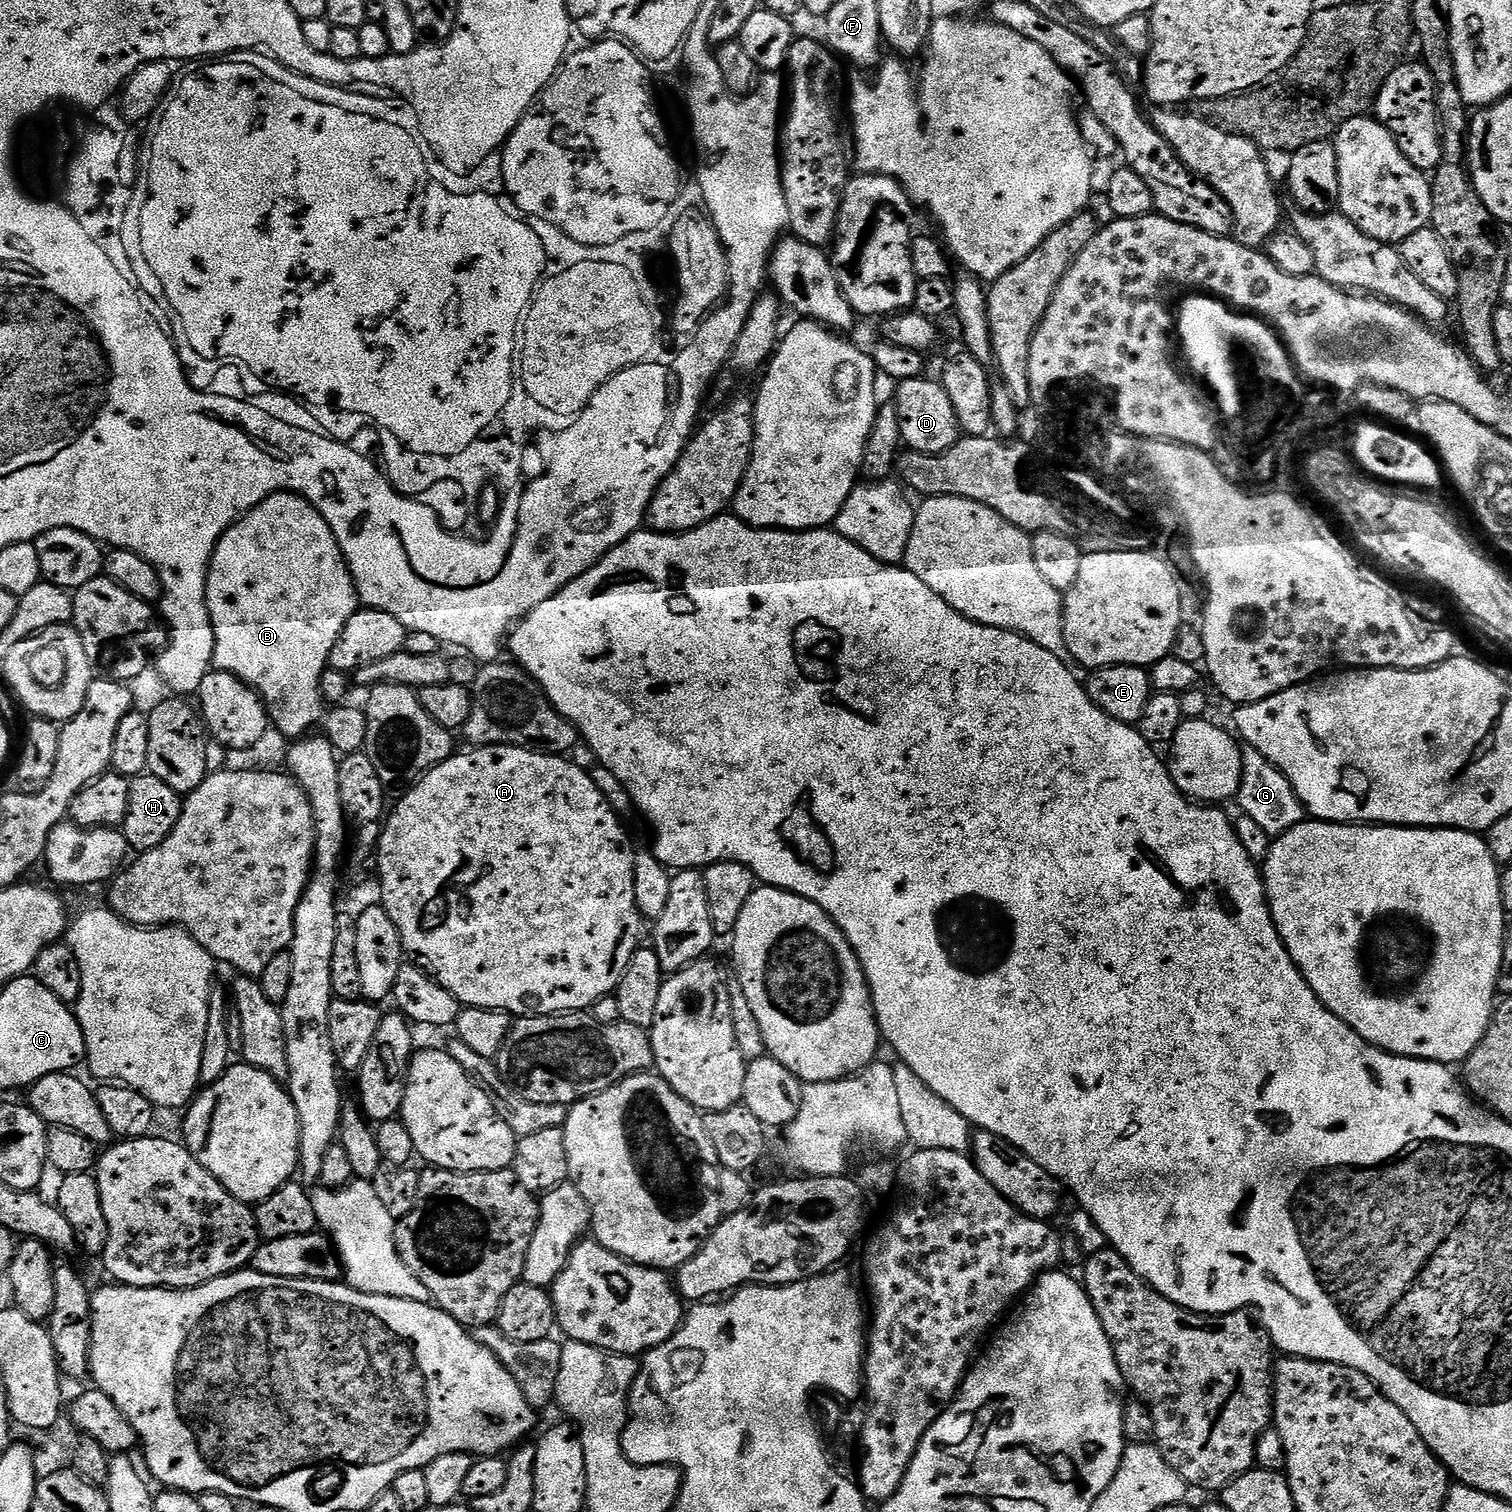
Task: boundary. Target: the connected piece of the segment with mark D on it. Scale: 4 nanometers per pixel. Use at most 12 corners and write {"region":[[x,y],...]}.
{"region":[[939,379],[895,385],[901,441],[938,456],[961,439]]}

